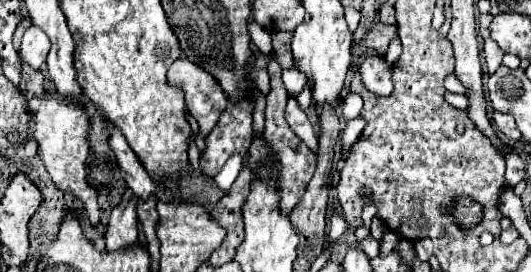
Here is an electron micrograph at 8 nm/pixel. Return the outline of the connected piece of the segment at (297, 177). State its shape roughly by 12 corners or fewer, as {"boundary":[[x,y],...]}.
{"boundary":[[269,59],[265,139],[279,171],[281,209],[303,197],[315,153],[289,129],[281,65]]}

